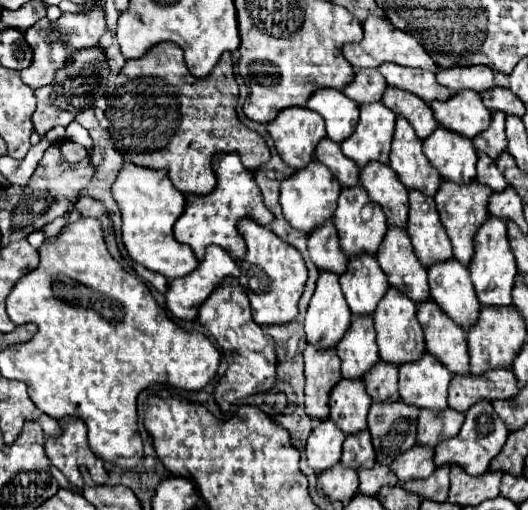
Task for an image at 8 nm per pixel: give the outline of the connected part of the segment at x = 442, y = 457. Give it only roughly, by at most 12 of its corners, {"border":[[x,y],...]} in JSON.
{"border":[[476,402],[434,462],[482,474],[508,430],[490,402]]}

